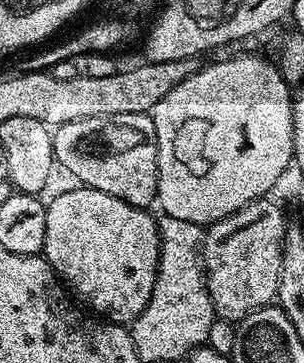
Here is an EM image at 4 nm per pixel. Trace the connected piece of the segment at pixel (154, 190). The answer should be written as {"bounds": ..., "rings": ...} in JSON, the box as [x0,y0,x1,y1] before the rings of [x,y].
{"bounds":[52,112,160,208],"rings":[[[118,112],[118,116],[86,116],[86,120],[70,120],[70,124],[55,127],[52,147],[56,162],[64,165],[77,179],[79,185],[89,186],[91,190],[106,192],[106,196],[118,196],[126,204],[148,208],[157,201],[160,188],[160,153],[158,136],[154,132],[151,113]]]}

